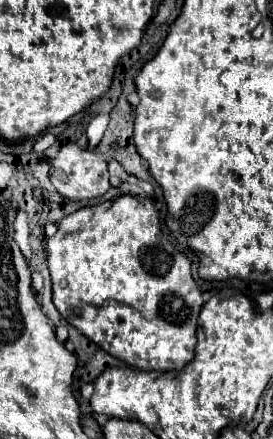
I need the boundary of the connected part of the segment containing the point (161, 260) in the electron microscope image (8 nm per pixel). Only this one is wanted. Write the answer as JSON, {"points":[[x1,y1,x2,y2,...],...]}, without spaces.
{"points":[[131,194,69,214,57,224,57,234,47,240,53,304,59,314,105,352,145,372,181,370,193,360,197,318,203,306,201,292,191,276,191,260,179,252,165,252,159,240,161,224,153,200]]}

